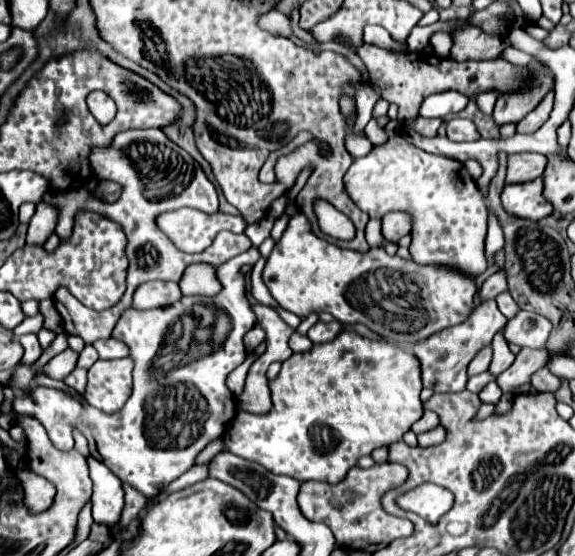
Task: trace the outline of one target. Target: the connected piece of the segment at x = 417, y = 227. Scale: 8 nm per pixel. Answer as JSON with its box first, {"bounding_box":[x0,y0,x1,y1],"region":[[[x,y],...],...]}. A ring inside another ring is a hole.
{"bounding_box":[344,136,488,276],"region":[[[396,136],[386,144],[374,146],[368,156],[354,160],[344,176],[344,186],[356,206],[370,218],[382,218],[388,212],[410,212],[410,256],[414,262],[446,264],[470,276],[486,270],[484,236],[488,206],[462,162],[422,152],[402,136]],[[348,176],[356,178],[356,186],[348,186]]]}

